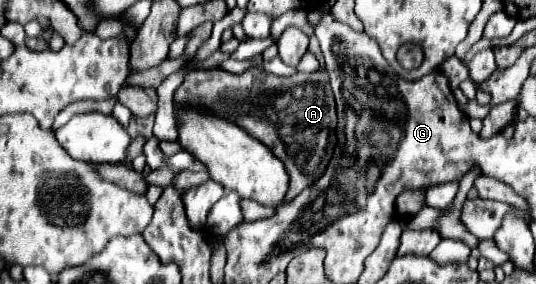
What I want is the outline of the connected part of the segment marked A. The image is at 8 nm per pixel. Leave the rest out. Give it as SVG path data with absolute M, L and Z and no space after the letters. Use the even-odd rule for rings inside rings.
M215 68L191 70L181 88L175 92L175 100L177 108L183 104L203 106L263 142L289 172L289 190L283 202L293 200L301 190L309 188L309 184L323 176L337 144L335 100L329 86L329 74L325 70L311 74L297 72L289 78L271 76L259 68L251 68L243 74L229 74ZM255 98L265 98L265 102Z

